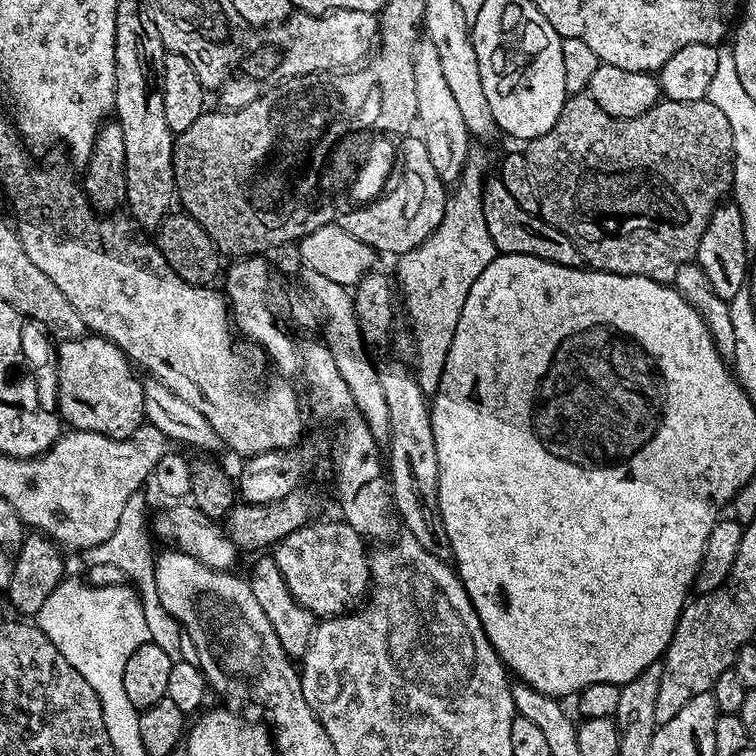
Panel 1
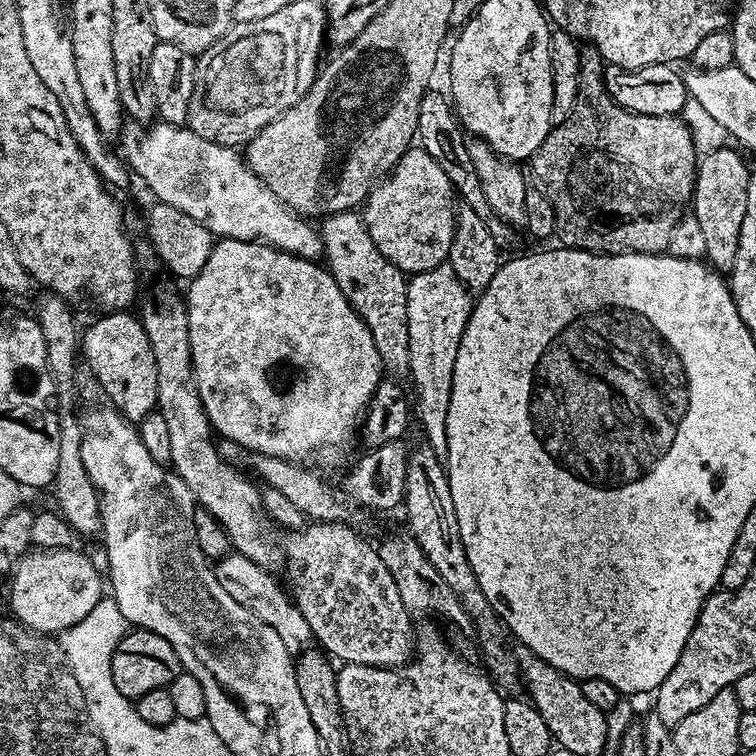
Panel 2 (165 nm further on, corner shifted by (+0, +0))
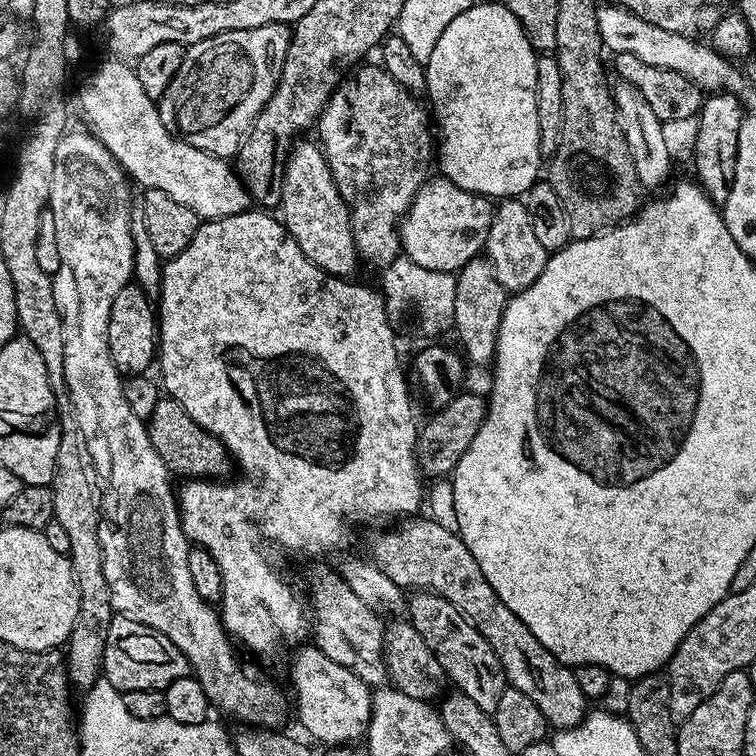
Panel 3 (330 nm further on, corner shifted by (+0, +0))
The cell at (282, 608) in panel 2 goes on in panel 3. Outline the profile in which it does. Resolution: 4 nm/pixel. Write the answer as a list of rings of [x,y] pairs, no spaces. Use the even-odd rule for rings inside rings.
[[[305,643],[293,652],[296,652],[292,656],[292,688],[296,691],[294,716],[296,712],[301,726],[324,746],[348,746],[356,742],[352,740],[363,741],[372,713],[373,689],[370,685],[362,682],[358,674],[346,670],[346,666],[326,658],[315,643]]]

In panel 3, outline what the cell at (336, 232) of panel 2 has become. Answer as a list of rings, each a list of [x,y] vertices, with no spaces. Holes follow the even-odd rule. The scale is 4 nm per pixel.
[[[301,139],[293,144],[292,152],[284,167],[282,198],[278,209],[279,219],[288,233],[298,242],[302,254],[314,262],[329,276],[351,277],[356,263],[361,263],[360,251],[356,249],[352,223],[346,202],[338,194],[338,186],[330,174],[330,166],[319,143]]]

